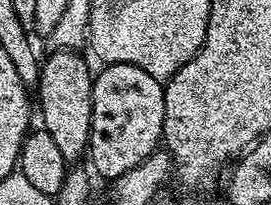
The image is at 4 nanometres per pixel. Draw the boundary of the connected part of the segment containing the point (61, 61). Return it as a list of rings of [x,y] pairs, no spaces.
[[[54,49],[50,54],[49,59],[41,62],[41,77],[37,79],[35,87],[36,101],[37,98],[41,101],[40,125],[51,136],[51,140],[55,140],[66,163],[77,164],[86,157],[89,148],[95,74],[92,69],[89,71],[84,53]]]

